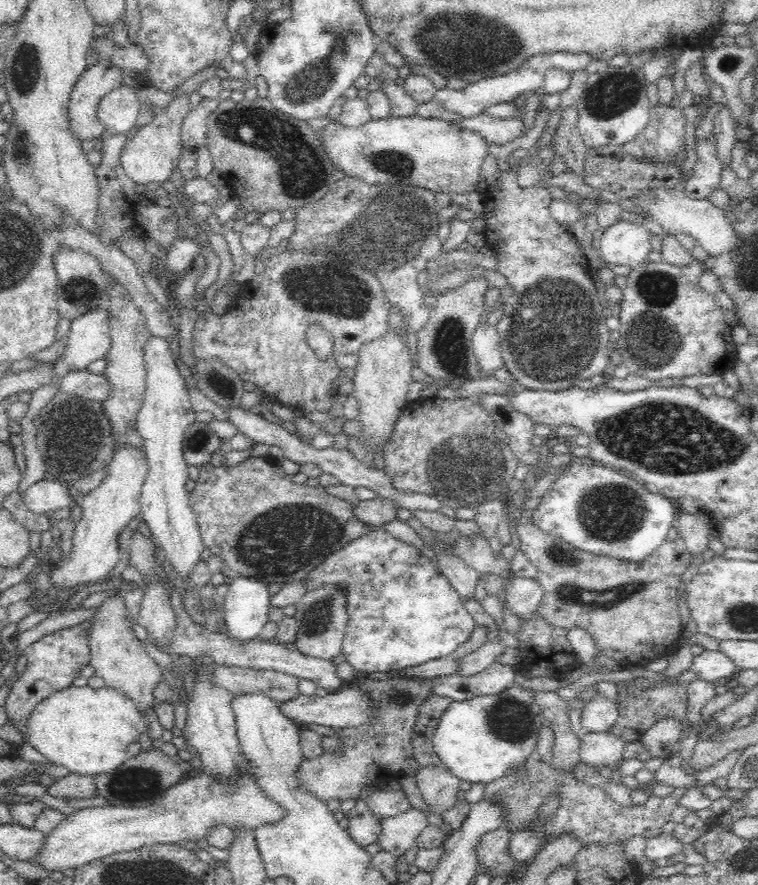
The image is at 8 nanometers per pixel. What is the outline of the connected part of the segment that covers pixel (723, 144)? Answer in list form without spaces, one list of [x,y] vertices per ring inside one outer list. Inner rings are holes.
[[[727,104],[722,105],[714,118],[716,135],[716,156],[723,165],[730,167],[732,148],[738,141],[735,135],[735,118],[732,116]]]

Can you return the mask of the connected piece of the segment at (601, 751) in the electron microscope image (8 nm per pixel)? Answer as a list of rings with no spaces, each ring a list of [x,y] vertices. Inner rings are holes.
[[[611,731],[604,733],[588,732],[580,743],[581,762],[590,768],[617,768],[623,761],[624,741]]]

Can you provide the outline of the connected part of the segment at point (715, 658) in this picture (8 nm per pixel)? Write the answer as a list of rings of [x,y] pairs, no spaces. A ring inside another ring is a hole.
[[[705,649],[700,655],[693,658],[691,669],[697,674],[697,678],[710,684],[719,678],[726,678],[733,682],[739,669],[734,664],[734,661],[722,651],[712,651]]]

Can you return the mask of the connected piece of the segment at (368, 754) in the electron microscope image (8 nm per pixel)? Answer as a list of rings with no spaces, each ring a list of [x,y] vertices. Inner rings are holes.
[[[372,675],[369,679],[357,678],[353,686],[356,686],[364,692],[369,694],[375,710],[379,716],[364,727],[354,729],[338,729],[337,734],[340,739],[341,748],[334,754],[323,752],[320,759],[306,759],[302,762],[299,778],[300,783],[304,789],[314,793],[318,799],[328,803],[330,799],[338,798],[346,800],[346,798],[353,798],[357,800],[360,796],[360,790],[368,784],[372,784],[374,780],[378,780],[382,776],[382,772],[386,768],[400,768],[402,762],[406,762],[408,758],[413,757],[412,753],[412,738],[414,726],[418,718],[418,710],[424,704],[425,700],[432,695],[432,687],[430,687],[432,678],[408,678],[396,676],[377,676]]]

